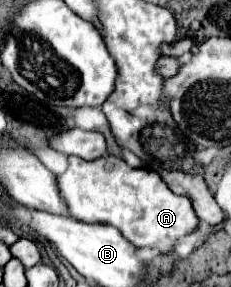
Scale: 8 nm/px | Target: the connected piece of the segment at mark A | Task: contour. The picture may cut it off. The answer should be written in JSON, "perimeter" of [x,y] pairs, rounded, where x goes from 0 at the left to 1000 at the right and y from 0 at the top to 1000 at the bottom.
{"perimeter":[[[299,449],[238,470],[221,484],[221,512],[281,540],[333,540],[299,547],[290,596],[247,617],[307,756],[359,777],[489,784],[524,798],[532,826],[584,861],[654,861],[688,882],[740,882],[775,833],[853,798],[861,756],[827,700],[792,679],[758,679],[680,596],[645,596],[636,582],[558,582],[524,547],[446,547],[463,533],[446,463]]]}

